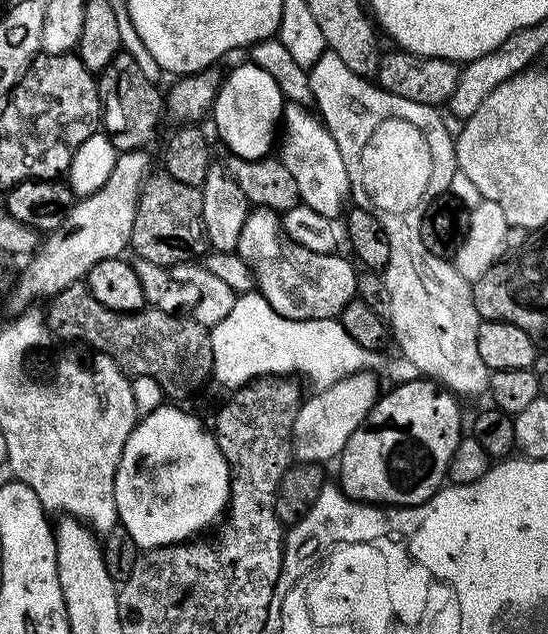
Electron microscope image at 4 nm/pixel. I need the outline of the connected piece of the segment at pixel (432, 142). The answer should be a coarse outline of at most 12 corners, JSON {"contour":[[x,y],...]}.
{"contour":[[332,50],[309,66],[317,113],[340,152],[385,114],[419,126],[431,169],[453,148],[425,104],[382,90]]}

